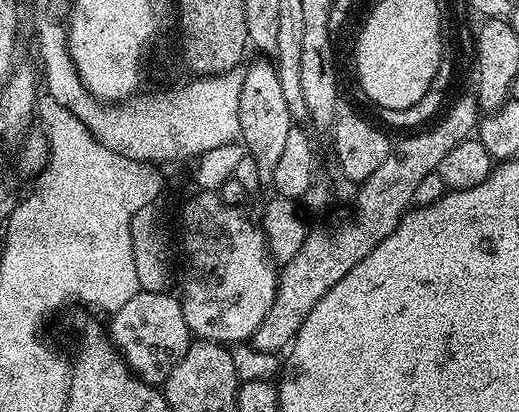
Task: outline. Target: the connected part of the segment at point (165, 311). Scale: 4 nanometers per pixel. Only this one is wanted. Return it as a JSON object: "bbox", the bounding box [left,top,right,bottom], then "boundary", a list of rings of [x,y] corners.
{"bbox":[107,291,191,386],"boundary":[[[138,291],[134,297],[127,299],[123,307],[119,307],[117,313],[112,314],[110,325],[107,325],[107,333],[116,350],[125,359],[134,377],[146,381],[148,385],[164,386],[165,380],[171,375],[175,363],[187,355],[191,344],[191,334],[187,327],[187,319],[183,319],[183,307],[180,300],[172,292],[147,293]]]}

